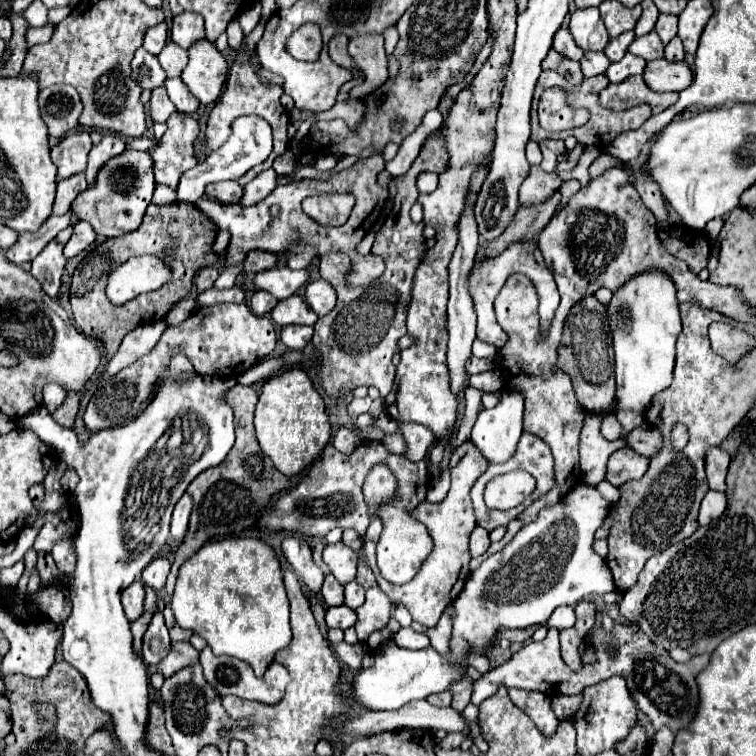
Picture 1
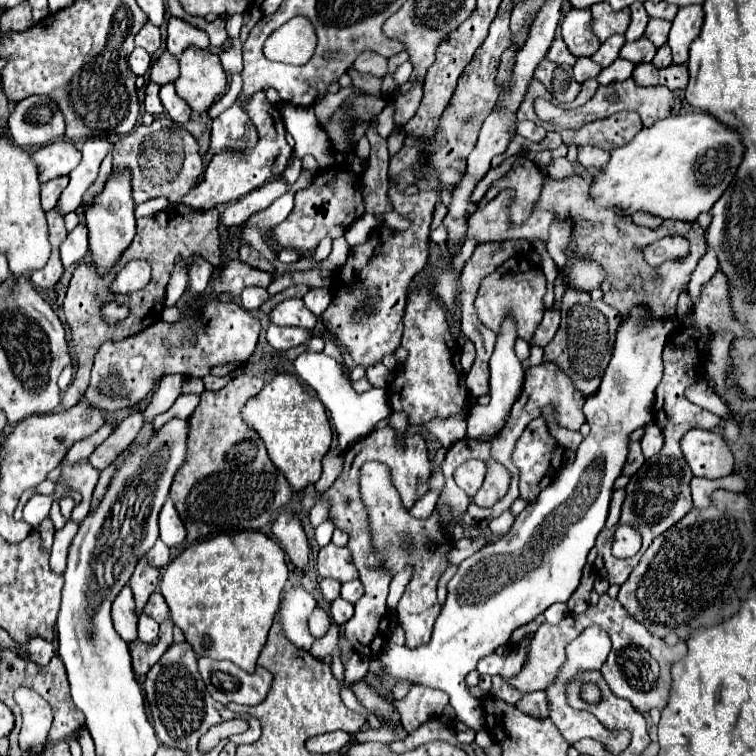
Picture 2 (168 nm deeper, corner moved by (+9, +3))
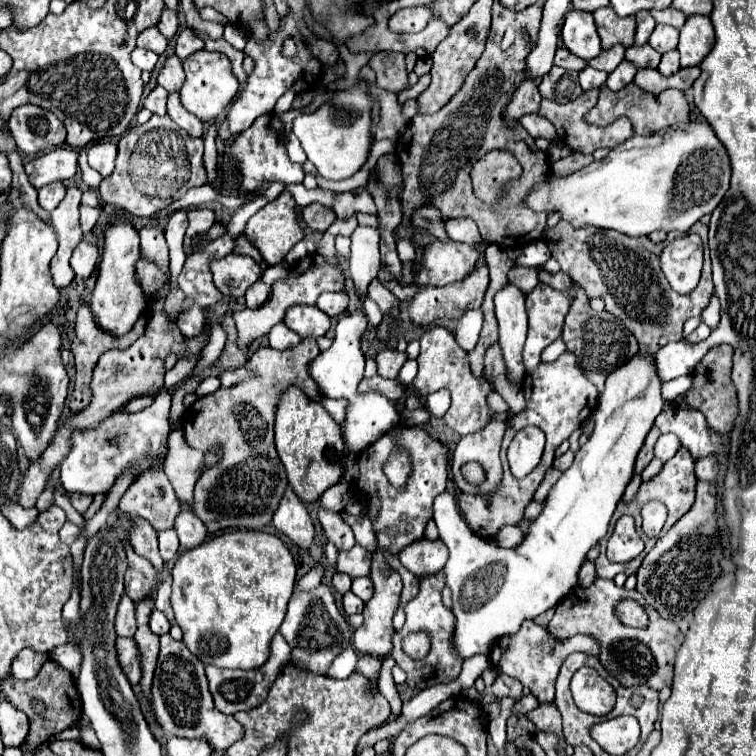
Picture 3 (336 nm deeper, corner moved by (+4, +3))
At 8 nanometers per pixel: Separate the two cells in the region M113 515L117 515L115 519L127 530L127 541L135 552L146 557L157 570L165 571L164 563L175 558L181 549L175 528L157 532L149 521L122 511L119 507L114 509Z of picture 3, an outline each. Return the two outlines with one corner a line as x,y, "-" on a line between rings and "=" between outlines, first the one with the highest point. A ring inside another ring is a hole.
119,507
114,509
113,515
114,517
117,515
115,519
127,530
127,541
130,546
133,546
135,552
146,557
157,570
165,571
165,562
158,546
158,532
153,525
138,515
122,511
=
175,528
158,532
158,546
160,549
160,555
164,562
176,557
177,551
181,548

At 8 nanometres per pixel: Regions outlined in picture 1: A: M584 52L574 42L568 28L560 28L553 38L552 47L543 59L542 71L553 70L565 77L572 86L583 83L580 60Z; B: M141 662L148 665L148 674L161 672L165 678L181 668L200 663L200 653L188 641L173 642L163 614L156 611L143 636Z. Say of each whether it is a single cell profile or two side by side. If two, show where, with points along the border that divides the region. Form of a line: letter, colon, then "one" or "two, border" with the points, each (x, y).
A: two, border (551, 47), (558, 53), (579, 61)
B: two, border (172, 641), (166, 654), (158, 662), (148, 666)

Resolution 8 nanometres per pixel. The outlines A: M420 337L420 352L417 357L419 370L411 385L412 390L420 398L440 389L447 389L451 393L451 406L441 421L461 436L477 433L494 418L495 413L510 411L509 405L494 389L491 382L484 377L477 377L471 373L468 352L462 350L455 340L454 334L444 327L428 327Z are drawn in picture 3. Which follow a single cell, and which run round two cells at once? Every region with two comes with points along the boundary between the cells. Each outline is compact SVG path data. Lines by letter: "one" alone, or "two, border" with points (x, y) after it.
A: two, border (495, 391), (486, 398), (486, 403), (494, 413)

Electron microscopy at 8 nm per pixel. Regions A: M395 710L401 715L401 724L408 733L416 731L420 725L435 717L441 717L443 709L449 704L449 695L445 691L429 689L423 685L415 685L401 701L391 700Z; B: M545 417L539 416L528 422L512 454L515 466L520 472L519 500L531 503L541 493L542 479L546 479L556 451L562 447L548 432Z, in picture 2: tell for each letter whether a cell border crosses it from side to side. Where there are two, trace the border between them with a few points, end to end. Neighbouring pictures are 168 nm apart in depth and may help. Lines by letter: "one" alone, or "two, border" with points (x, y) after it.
A: one
B: one

